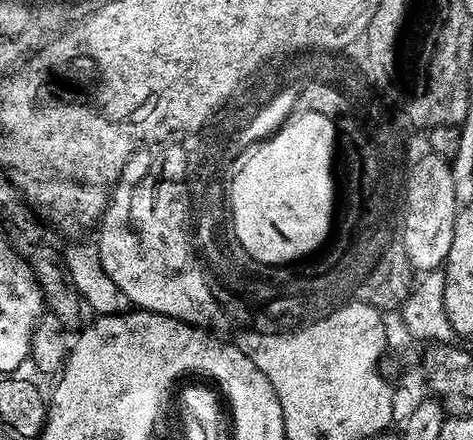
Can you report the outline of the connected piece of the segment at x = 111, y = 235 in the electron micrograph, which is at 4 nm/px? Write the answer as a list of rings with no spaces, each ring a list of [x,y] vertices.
[[[151,149],[136,150],[130,160],[122,168],[120,178],[112,187],[112,196],[108,199],[108,207],[104,209],[98,223],[100,235],[94,238],[95,246],[102,260],[106,275],[114,280],[124,296],[137,311],[150,314],[164,314],[168,318],[176,318],[188,323],[192,328],[208,328],[218,315],[218,307],[208,287],[207,277],[194,270],[167,274],[164,270],[155,270],[150,259],[144,255],[145,247],[136,233],[130,216],[130,198],[134,196],[134,188],[138,188],[138,180],[150,172],[150,164],[154,157]]]

